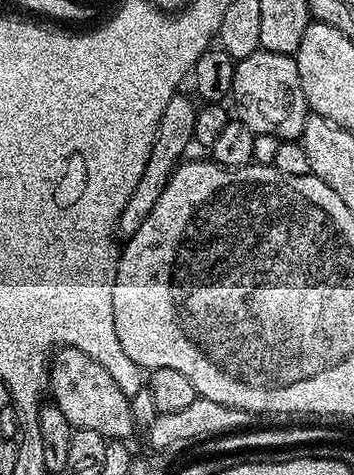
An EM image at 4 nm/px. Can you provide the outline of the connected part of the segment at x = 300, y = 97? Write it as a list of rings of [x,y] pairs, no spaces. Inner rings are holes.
[[[260,48],[252,52],[252,56],[237,59],[234,63],[229,101],[234,102],[232,110],[237,121],[248,124],[254,135],[267,134],[280,140],[301,139],[308,107],[295,55],[268,52]]]

